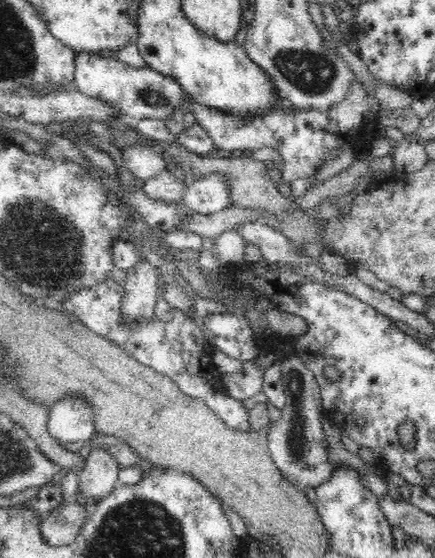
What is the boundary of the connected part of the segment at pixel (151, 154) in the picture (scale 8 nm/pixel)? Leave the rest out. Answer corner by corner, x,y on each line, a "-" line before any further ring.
140,144
130,146
123,151
122,166
144,182
150,176
154,177
168,169
162,154
156,152
153,147

